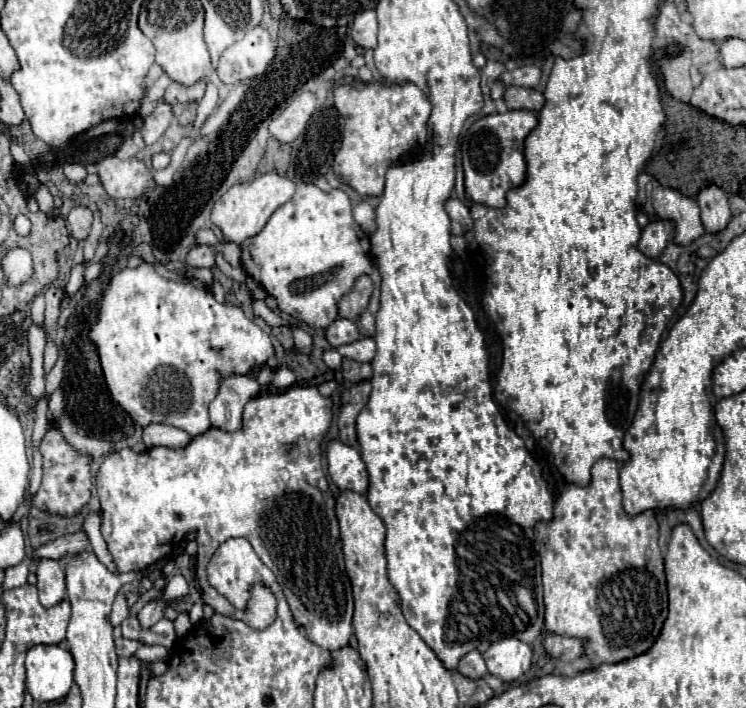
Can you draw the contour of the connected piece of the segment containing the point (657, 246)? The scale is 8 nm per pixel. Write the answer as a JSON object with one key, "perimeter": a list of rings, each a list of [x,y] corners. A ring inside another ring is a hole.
{"perimeter":[[[654,220],[650,222],[638,240],[638,250],[650,258],[658,258],[666,244],[674,238],[674,222],[672,220]]]}

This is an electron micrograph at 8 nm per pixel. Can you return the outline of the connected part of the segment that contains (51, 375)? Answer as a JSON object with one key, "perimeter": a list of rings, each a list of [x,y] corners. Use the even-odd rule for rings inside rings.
{"perimeter":[[[64,347],[60,349],[59,360],[54,368],[45,377],[45,395],[50,397],[52,393],[60,386],[64,377],[64,368],[68,362],[67,352]]]}

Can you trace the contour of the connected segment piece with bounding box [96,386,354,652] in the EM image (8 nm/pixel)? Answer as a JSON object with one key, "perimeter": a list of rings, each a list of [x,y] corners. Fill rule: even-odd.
{"perimeter":[[[290,386],[286,388],[284,392],[262,392],[254,398],[248,400],[248,404],[244,406],[244,414],[242,414],[242,428],[236,430],[236,432],[226,432],[226,430],[220,430],[216,426],[210,426],[204,434],[200,436],[194,436],[190,440],[188,446],[184,448],[166,448],[166,446],[154,446],[154,448],[148,448],[146,452],[134,452],[132,448],[122,448],[118,452],[112,452],[108,456],[104,456],[98,472],[96,472],[96,492],[98,492],[98,498],[100,498],[100,506],[102,506],[102,536],[104,540],[108,542],[108,550],[110,554],[114,556],[114,562],[118,564],[118,570],[120,572],[132,572],[132,570],[146,570],[150,564],[154,564],[156,560],[160,560],[162,556],[166,556],[166,544],[178,544],[184,534],[188,532],[196,532],[196,538],[198,538],[198,562],[196,562],[196,578],[198,578],[198,584],[202,588],[202,598],[208,606],[214,608],[216,614],[222,614],[222,616],[232,616],[234,618],[234,612],[236,608],[222,596],[218,594],[206,580],[206,564],[210,560],[210,556],[216,552],[218,544],[222,544],[224,540],[228,538],[246,538],[256,556],[274,572],[274,576],[278,578],[278,584],[282,586],[284,590],[284,598],[292,610],[292,616],[294,616],[294,622],[306,630],[308,638],[322,646],[324,650],[338,650],[342,648],[342,644],[350,644],[350,636],[352,636],[352,588],[350,588],[350,578],[346,574],[346,568],[344,568],[344,554],[342,554],[342,540],[340,540],[340,530],[338,530],[338,520],[336,520],[336,512],[334,512],[334,496],[330,492],[330,486],[328,486],[328,480],[326,480],[326,474],[322,470],[322,440],[328,432],[332,424],[332,398],[326,398],[318,392],[316,386]]]}

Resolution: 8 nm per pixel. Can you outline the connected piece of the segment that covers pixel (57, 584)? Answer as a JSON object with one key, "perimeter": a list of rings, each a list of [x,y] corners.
{"perimeter":[[[42,560],[38,566],[38,596],[44,608],[52,608],[66,598],[66,582],[62,564],[56,560]]]}

